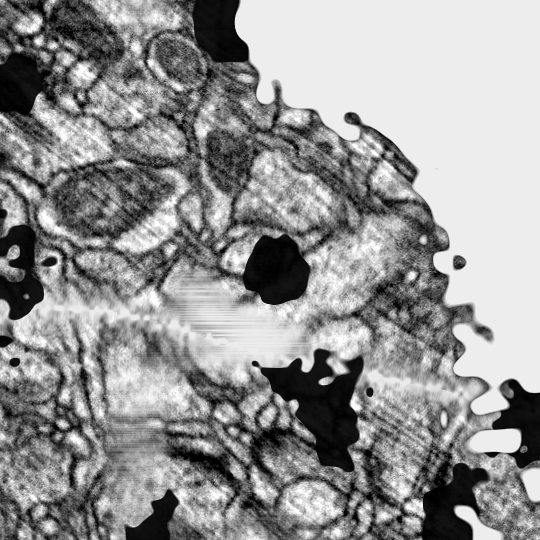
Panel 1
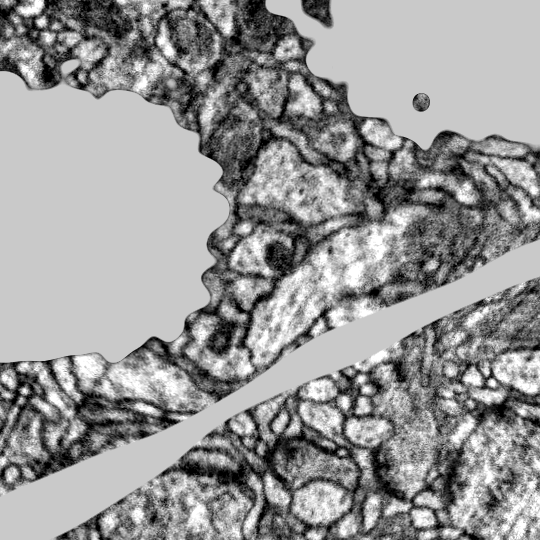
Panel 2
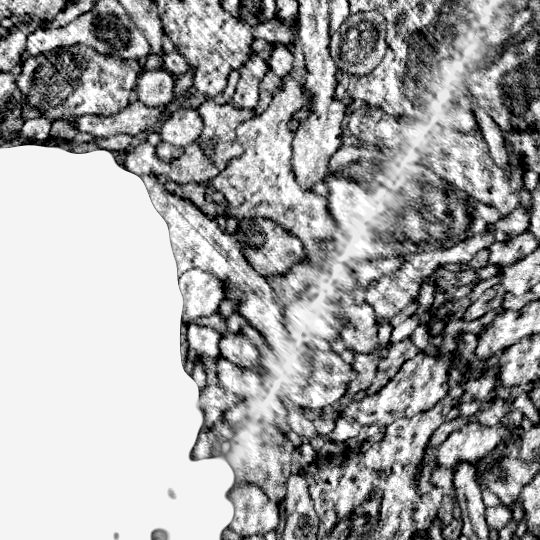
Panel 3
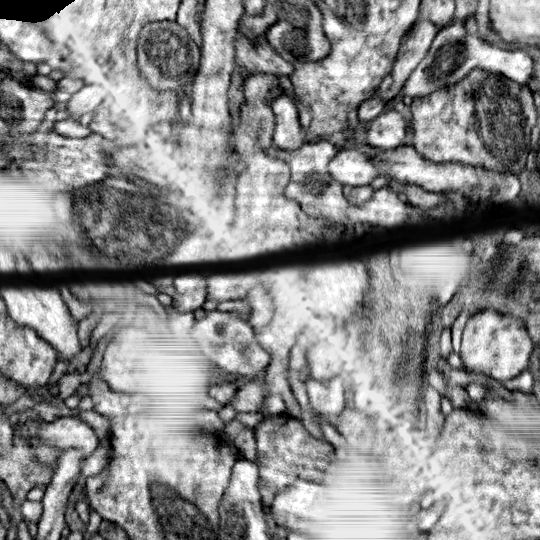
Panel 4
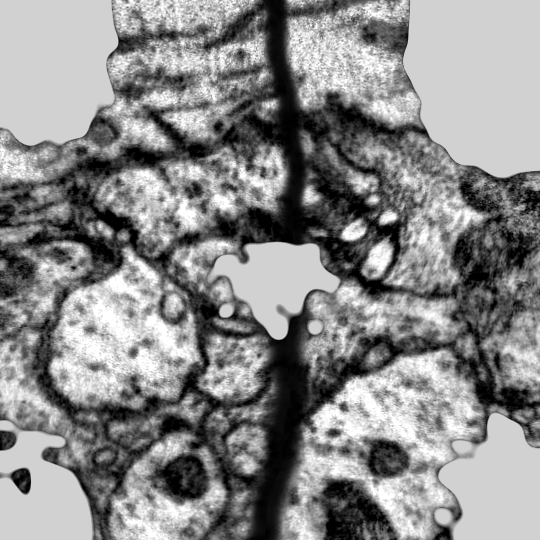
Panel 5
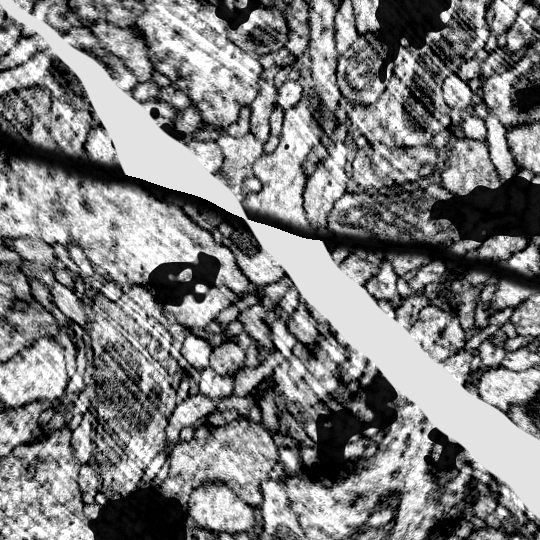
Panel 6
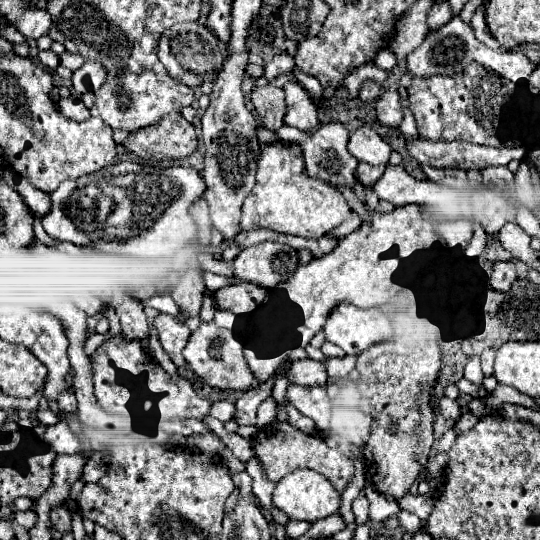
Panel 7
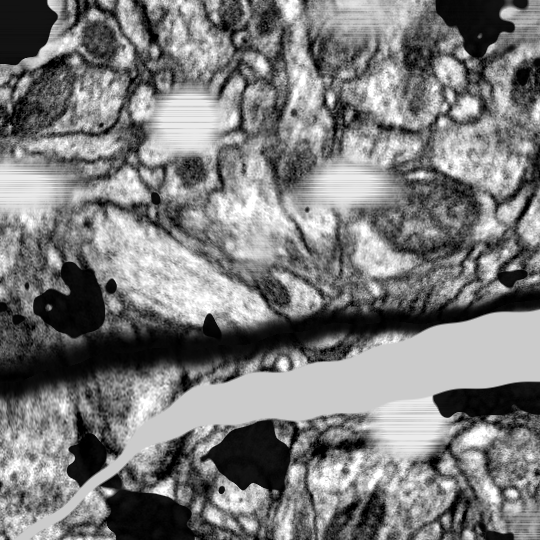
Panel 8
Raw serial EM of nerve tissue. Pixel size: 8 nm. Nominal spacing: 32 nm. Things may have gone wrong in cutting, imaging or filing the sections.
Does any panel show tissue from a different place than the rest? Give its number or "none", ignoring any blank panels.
5

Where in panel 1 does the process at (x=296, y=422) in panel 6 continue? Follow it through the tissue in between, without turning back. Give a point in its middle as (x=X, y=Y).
(x=257, y=399)

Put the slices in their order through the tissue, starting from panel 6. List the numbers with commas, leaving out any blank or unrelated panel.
6, 3, 4, 8, 7, 1, 2

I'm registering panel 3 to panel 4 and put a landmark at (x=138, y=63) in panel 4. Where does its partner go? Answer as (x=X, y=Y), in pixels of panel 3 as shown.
(x=384, y=46)

